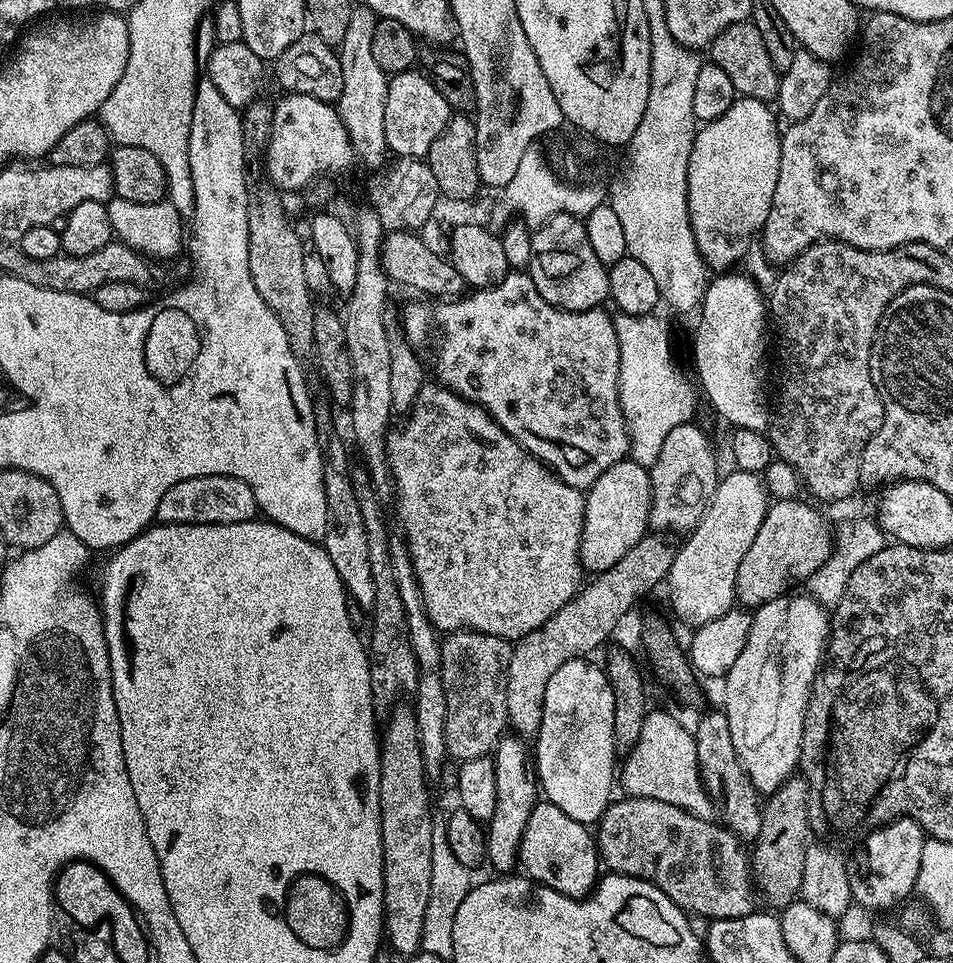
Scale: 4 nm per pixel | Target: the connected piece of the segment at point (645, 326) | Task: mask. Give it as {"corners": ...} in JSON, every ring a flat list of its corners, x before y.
{"corners":[[620,314,615,317,620,355,618,394,624,421,628,427,630,459,649,470,654,466,654,462,658,462,658,453,670,435,670,430,674,430,674,426,689,423,696,412,697,389,694,384,692,389,691,382,680,373,680,368,672,357,668,324,658,317,656,314]]}

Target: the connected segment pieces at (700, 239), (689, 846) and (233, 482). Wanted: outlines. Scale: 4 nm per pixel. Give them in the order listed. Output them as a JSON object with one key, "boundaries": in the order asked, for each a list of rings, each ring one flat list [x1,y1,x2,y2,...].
{"boundaries":[[[741,96,722,117,707,121,696,133,687,163,687,210,699,253,713,271,724,272,733,269,738,260,743,261,750,240,769,217,781,169,782,132,776,120,775,111,765,101]],[[637,796,618,800,609,803,596,824,597,851,603,865,611,873,649,881,658,886,685,913,698,914,706,917,706,920,744,917,755,911,756,892,751,874,751,859,738,836,721,825,714,826,711,821,698,819,696,815,668,802]],[[233,476,186,478,178,486,170,486,156,507,156,520,161,524,237,524,257,516,254,490]]]}

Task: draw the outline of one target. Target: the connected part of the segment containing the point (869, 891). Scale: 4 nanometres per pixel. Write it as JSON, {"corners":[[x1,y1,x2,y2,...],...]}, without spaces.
{"corners":[[902,816,871,829,865,836,868,837,864,840,864,864,868,867,868,877,864,884,853,883,852,899,864,908,895,909,916,892,925,834,911,816]]}

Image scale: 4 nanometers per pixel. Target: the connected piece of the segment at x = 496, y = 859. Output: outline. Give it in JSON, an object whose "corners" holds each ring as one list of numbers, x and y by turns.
{"corners":[[505,734,501,736,494,753,494,783,498,785,498,802,494,805,492,819,486,824,484,850,487,863,492,863,492,868,496,871,493,873,496,874,508,874,517,867,522,830,526,830,526,818,530,818,530,810,534,810,538,803,538,781,529,761,528,764,524,761,524,744,521,737]]}

